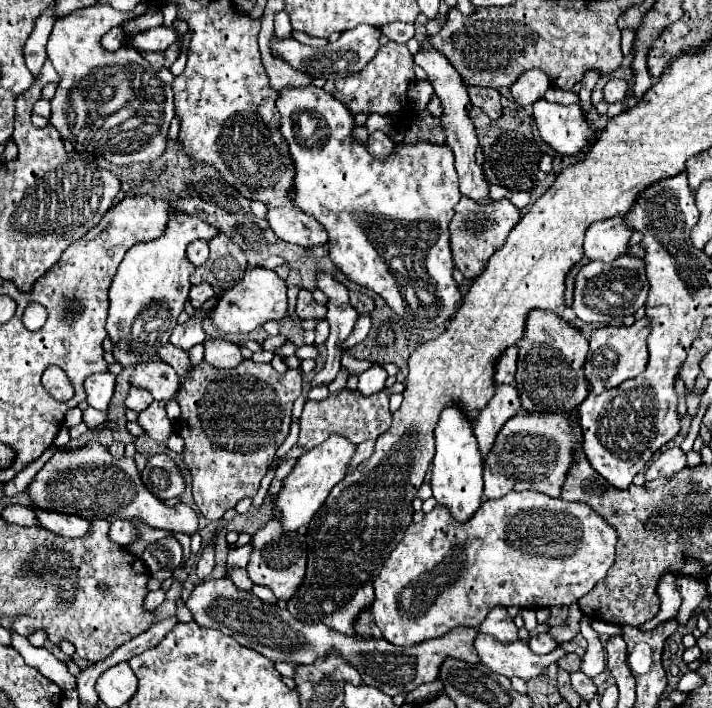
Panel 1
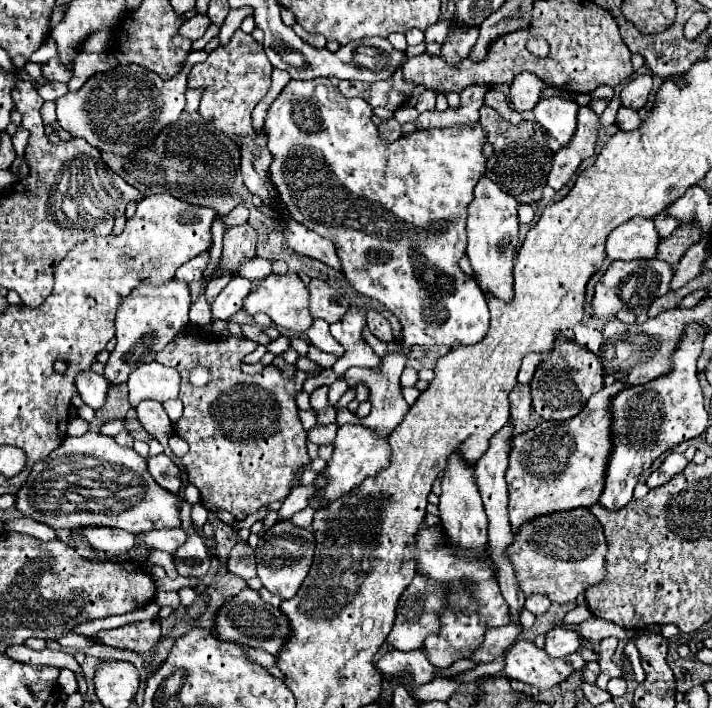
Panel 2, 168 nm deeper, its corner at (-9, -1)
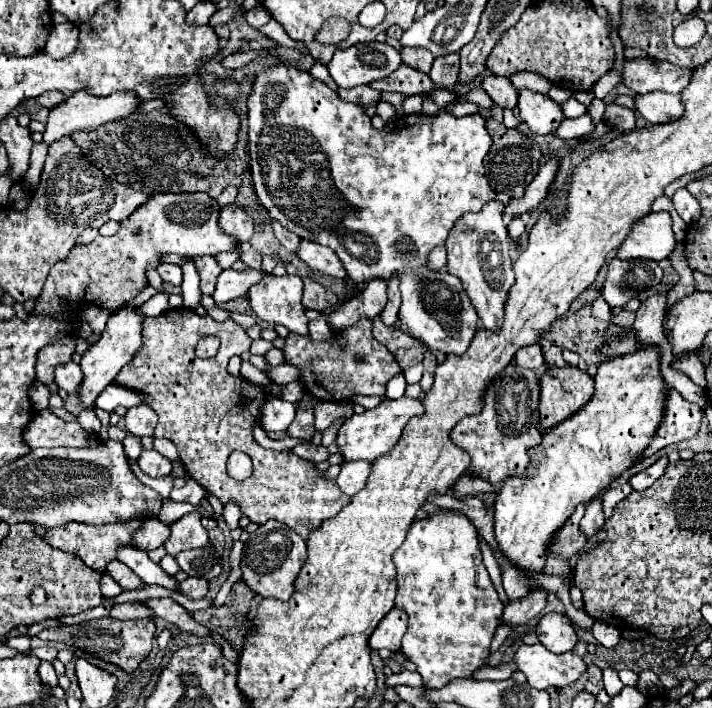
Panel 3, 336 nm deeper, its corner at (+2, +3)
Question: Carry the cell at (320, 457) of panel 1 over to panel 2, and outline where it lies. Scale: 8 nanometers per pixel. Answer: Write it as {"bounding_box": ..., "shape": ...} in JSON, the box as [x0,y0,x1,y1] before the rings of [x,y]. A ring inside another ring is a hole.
{"bounding_box":[309,424,391,510],"shape":[[[359,424],[339,426],[337,438],[333,442],[333,454],[327,460],[327,466],[317,474],[317,478],[327,478],[327,484],[315,490],[315,494],[309,498],[309,506],[321,510],[327,504],[335,502],[337,498],[347,494],[353,486],[359,486],[367,476],[375,476],[379,470],[383,470],[389,464],[389,456],[391,456],[391,448],[387,438],[377,438],[369,428]],[[321,500],[327,500],[327,504],[321,504]]]}

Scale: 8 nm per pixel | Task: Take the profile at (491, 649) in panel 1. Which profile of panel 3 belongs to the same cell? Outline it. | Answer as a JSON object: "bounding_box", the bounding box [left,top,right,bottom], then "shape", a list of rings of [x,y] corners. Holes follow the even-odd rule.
{"bounding_box":[514,644,586,690],"shape":[[[522,644],[514,660],[518,668],[526,674],[528,684],[540,690],[546,690],[550,686],[570,686],[586,672],[586,664],[580,656],[576,656],[574,652],[554,654],[548,648],[544,648],[544,644]]]}

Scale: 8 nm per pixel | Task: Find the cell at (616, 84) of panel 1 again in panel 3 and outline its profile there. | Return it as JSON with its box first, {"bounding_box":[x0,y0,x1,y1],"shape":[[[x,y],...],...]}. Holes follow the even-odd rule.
{"bounding_box":[636,92,684,124],"shape":[[[650,92],[636,96],[636,110],[650,122],[650,124],[668,124],[678,120],[684,112],[682,96],[680,94],[666,94],[666,92]]]}

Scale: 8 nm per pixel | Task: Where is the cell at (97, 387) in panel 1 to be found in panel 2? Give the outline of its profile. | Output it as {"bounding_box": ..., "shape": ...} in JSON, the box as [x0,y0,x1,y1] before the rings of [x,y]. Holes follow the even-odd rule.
{"bounding_box":[75,370,111,410],"shape":[[[87,370],[75,378],[75,386],[79,388],[79,396],[87,406],[91,406],[93,410],[101,410],[105,406],[111,382],[105,380],[105,376]]]}

